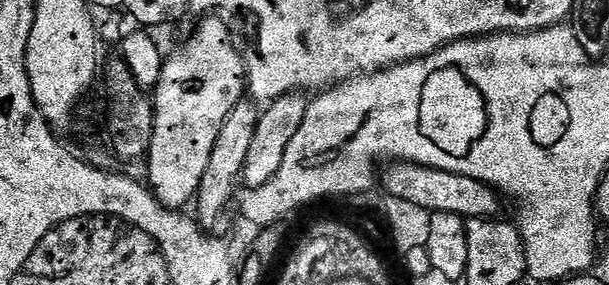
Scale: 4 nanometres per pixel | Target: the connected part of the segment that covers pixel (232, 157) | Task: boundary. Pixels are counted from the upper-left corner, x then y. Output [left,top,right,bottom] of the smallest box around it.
[196,98,259,225]

